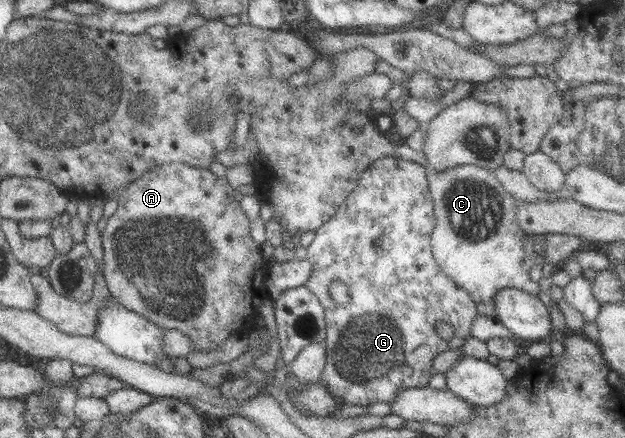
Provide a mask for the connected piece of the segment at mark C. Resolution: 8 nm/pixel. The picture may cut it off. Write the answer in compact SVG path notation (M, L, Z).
M460 164L443 170L425 170L434 205L436 225L430 235L432 257L438 267L463 287L476 304L488 304L504 288L537 295L538 284L531 281L528 269L535 260L524 255L520 240L525 233L518 227L516 200L508 194L490 169Z

